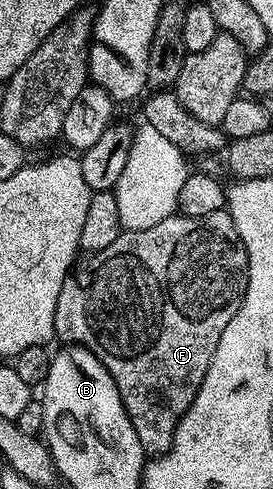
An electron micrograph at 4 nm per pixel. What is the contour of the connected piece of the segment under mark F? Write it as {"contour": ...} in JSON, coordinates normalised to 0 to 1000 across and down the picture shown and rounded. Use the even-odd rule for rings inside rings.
{"contour":[[[828,429],[766,436],[744,444],[692,444],[637,436],[597,452],[557,460],[546,468],[498,472],[454,470],[392,509],[366,515],[308,519],[238,566],[238,583],[223,583],[223,607],[209,607],[209,640],[201,642],[201,693],[231,706],[322,710],[377,740],[385,755],[414,771],[429,796],[443,804],[443,820],[473,845],[473,861],[487,861],[487,877],[502,877],[502,894],[516,894],[527,924],[557,933],[597,928],[626,916],[648,869],[663,853],[707,828],[707,812],[722,812],[722,796],[736,796],[736,779],[751,779],[751,763],[766,755],[766,738],[780,738],[780,722],[795,714],[795,697],[810,697],[810,681],[839,656],[883,632],[897,591],[905,589],[905,519],[897,501],[868,476],[868,460],[853,460],[853,444]]]}

